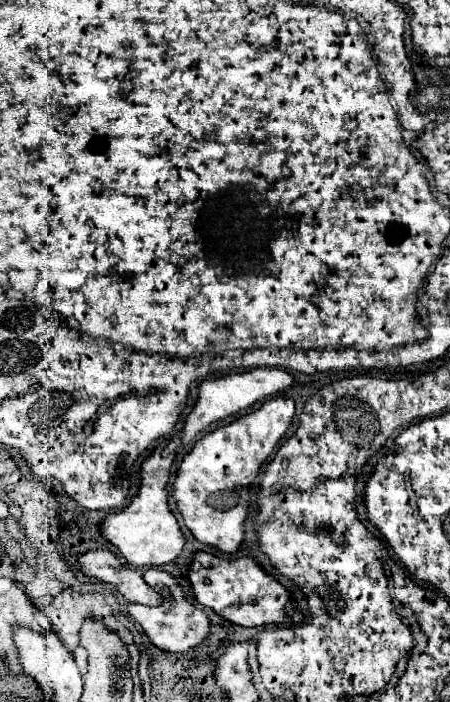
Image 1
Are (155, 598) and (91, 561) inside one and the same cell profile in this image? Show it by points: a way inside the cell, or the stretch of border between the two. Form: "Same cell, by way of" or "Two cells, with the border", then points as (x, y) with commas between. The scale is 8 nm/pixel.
Same cell, by way of (133, 585), (99, 572)

